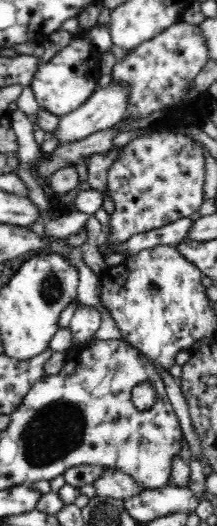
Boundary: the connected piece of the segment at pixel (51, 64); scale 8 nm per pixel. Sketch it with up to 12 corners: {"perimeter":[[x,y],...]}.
{"perimeter":[[84,36],[41,64],[30,83],[58,117],[96,90],[101,54]]}

